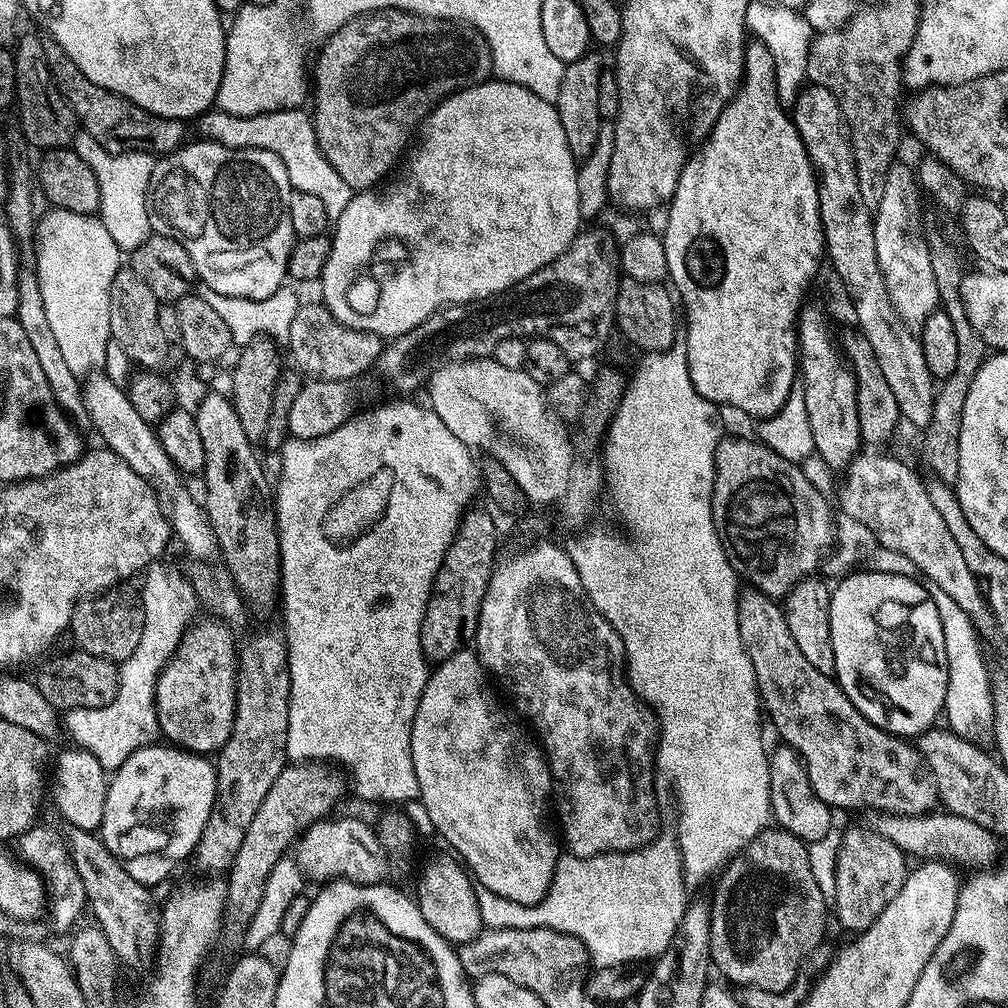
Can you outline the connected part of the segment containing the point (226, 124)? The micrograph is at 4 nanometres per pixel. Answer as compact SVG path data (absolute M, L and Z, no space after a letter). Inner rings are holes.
M212 108L199 117L197 124L203 137L231 149L262 149L277 154L286 166L293 191L317 195L323 202L328 218L336 221L351 202L354 190L326 162L317 144L311 115L304 111L302 108L287 108L260 115L238 116Z

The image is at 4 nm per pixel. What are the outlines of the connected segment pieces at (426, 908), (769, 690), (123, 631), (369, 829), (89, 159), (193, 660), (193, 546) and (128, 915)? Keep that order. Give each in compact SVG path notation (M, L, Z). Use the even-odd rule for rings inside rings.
M436 852L427 858L418 882L416 901L431 928L444 940L459 946L472 941L483 931L483 920L471 875L455 855L444 852Z
M751 586L745 587L738 597L738 630L742 634L742 646L746 650L746 654L750 658L750 662L754 666L754 678L756 679L756 689L760 692L760 702L763 711L772 719L772 724L776 727L776 732L780 735L779 739L783 743L788 744L798 755L804 764L806 774L810 778L810 786L814 790L814 794L818 794L818 798L822 798L822 802L827 804L833 810L839 808L864 808L863 810L871 810L873 812L889 812L890 814L898 814L899 816L922 816L937 807L938 797L936 794L936 783L932 780L932 774L924 757L920 755L919 747L912 748L907 739L899 736L891 736L886 730L882 730L878 726L874 726L859 712L854 706L854 702L850 702L850 698L846 698L846 694L840 689L832 676L822 674L818 670L814 670L814 666L810 666L810 662L806 662L806 657L802 655L802 650L798 650L798 645L794 643L793 636L786 626L786 618L784 617L783 607L773 597L762 594L757 588Z
M109 590L81 600L74 610L70 625L70 636L76 639L75 647L82 652L89 652L98 658L113 662L123 662L134 654L134 646L142 638L144 625L144 607L140 605L139 595L133 592Z
M341 815L341 820L316 821L300 835L294 845L294 859L309 881L349 880L355 884L382 884L389 879L390 857L384 851L376 829L371 824Z
M83 130L77 131L72 147L80 158L93 170L98 179L100 211L98 213L106 230L121 251L131 252L148 240L152 234L149 222L148 190L157 159L151 152L130 151L110 153Z
M215 618L197 619L192 627L185 632L184 637L180 639L180 647L176 649L175 656L168 661L168 665L160 672L160 677L156 683L156 717L160 723L160 730L165 741L182 749L187 749L193 753L199 754L216 754L224 747L224 744L230 738L232 727L234 726L234 716L236 714L236 674L238 671L238 640L232 637L233 629L223 620Z
M96 370L91 373L83 381L82 391L84 394L84 410L87 419L92 419L92 424L96 427L96 432L101 436L103 447L109 448L114 454L118 454L118 458L122 458L122 462L126 462L126 466L130 466L136 474L138 474L151 488L156 491L156 496L160 499L160 505L164 507L164 515L168 517L168 523L172 525L173 537L192 555L191 559L196 562L212 562L220 555L220 547L216 541L216 535L212 529L212 523L202 507L201 501L192 497L192 492L187 488L185 477L176 469L174 462L170 462L170 458L166 454L166 450L162 450L162 442L156 436L156 428L148 424L139 416L138 410L134 410L134 402L130 402L127 391L123 387L120 388L108 376L103 376L103 371Z
M69 827L66 832L68 853L86 886L86 908L92 912L94 924L100 928L121 965L144 964L153 959L160 946L161 905L152 897L153 889L126 874L122 862L110 854L103 839L95 831Z

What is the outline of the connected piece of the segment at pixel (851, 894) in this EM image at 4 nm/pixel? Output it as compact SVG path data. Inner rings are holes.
M866 826L852 828L843 833L841 848L836 860L834 874L834 920L841 924L848 934L859 934L868 929L890 906L894 894L902 890L904 878L910 868L906 857L894 842L886 842L882 834L874 834Z

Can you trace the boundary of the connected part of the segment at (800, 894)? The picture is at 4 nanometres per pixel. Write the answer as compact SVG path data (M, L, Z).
M769 826L757 834L737 856L733 856L732 859L728 861L726 867L719 873L715 884L716 893L710 896L710 907L712 910L710 946L712 947L712 963L715 971L717 973L720 971L721 974L725 976L723 979L732 986L757 988L758 990L774 990L775 992L786 990L794 982L798 970L804 964L804 959L806 959L818 945L825 943L826 936L824 936L824 927L827 926L828 920L830 924L830 904L829 901L822 898L822 890L818 890L813 871L810 870L808 845L794 834L787 832L785 828Z

